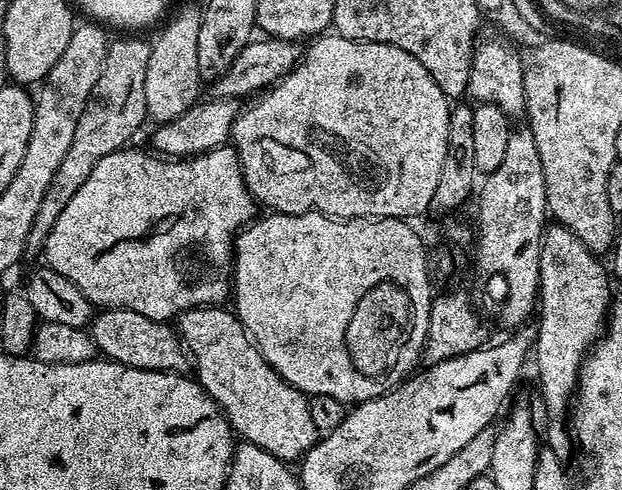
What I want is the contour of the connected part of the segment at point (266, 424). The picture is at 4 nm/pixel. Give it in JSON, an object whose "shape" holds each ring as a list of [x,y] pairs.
{"shape":[[[203,306],[183,312],[176,320],[176,331],[184,341],[189,355],[192,357],[192,372],[202,389],[218,403],[230,427],[245,443],[255,444],[263,448],[283,462],[301,461],[302,455],[317,444],[320,434],[316,426],[312,426],[312,414],[308,414],[308,397],[306,393],[293,388],[268,361],[260,354],[260,350],[250,339],[246,327],[238,321],[233,311],[226,306]]]}

